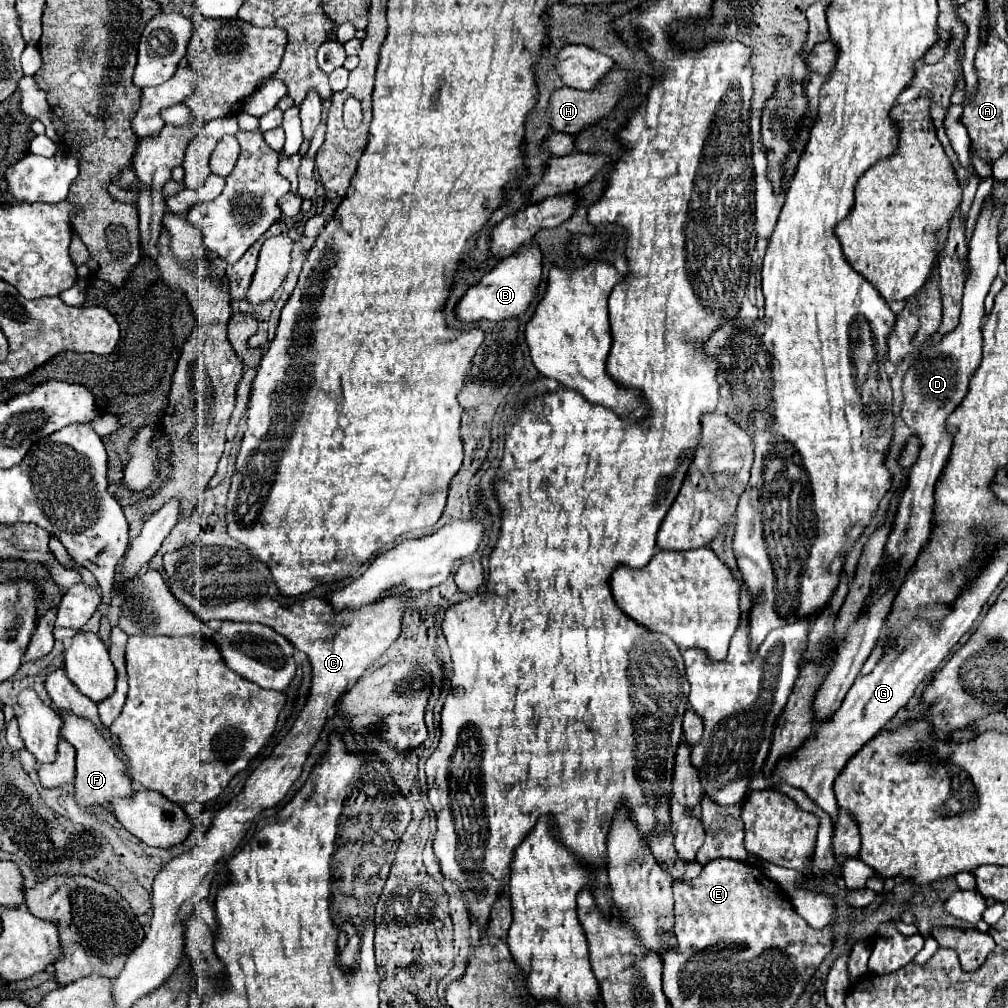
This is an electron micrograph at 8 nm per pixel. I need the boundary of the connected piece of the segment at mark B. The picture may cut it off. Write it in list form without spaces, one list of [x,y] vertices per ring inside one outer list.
[[[522,248],[522,252],[516,252],[504,260],[500,260],[492,272],[482,276],[480,282],[470,286],[464,296],[458,300],[454,312],[456,318],[464,324],[468,322],[478,322],[478,320],[506,320],[512,316],[520,316],[526,312],[530,306],[536,286],[540,284],[540,274],[542,274],[542,258],[536,248]]]

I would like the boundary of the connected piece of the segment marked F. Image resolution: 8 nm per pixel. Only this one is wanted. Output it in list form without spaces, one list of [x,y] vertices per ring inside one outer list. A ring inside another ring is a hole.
[[[70,710],[60,712],[62,728],[60,736],[66,738],[76,750],[76,800],[80,806],[104,806],[114,796],[130,796],[130,778],[124,760],[116,754],[112,744],[88,722],[88,718],[78,718]]]

